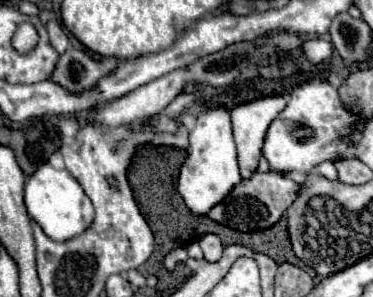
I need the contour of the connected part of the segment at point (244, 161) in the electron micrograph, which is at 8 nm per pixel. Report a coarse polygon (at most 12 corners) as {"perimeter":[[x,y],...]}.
{"perimeter":[[285,97],[231,109],[241,177],[257,169],[267,127]]}

